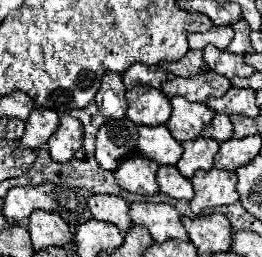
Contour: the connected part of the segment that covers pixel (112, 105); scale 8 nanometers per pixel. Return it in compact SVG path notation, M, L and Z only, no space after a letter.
M105 72L103 80L101 80L101 88L95 96L97 108L99 112L107 118L107 120L119 120L125 116L127 112L127 100L125 100L125 84L121 74L117 72Z

